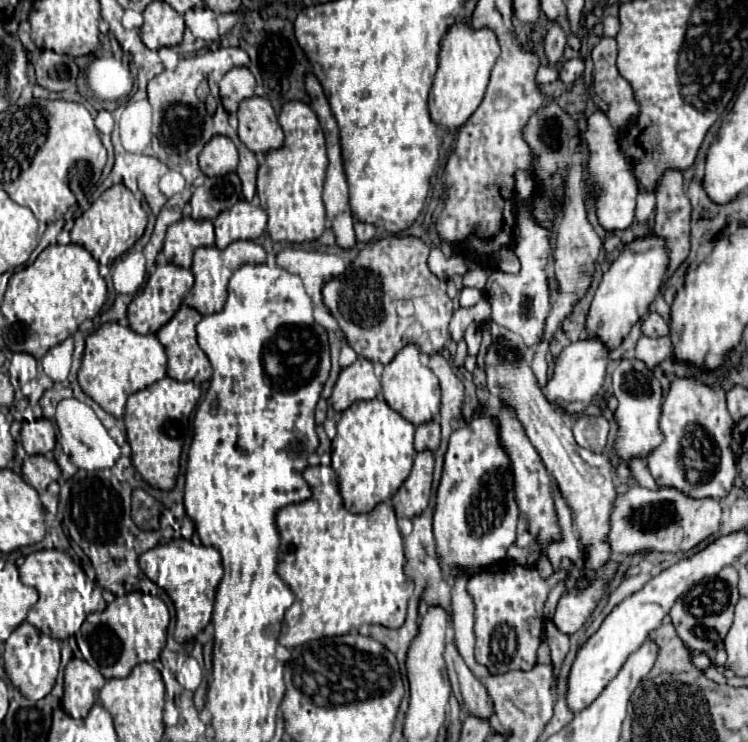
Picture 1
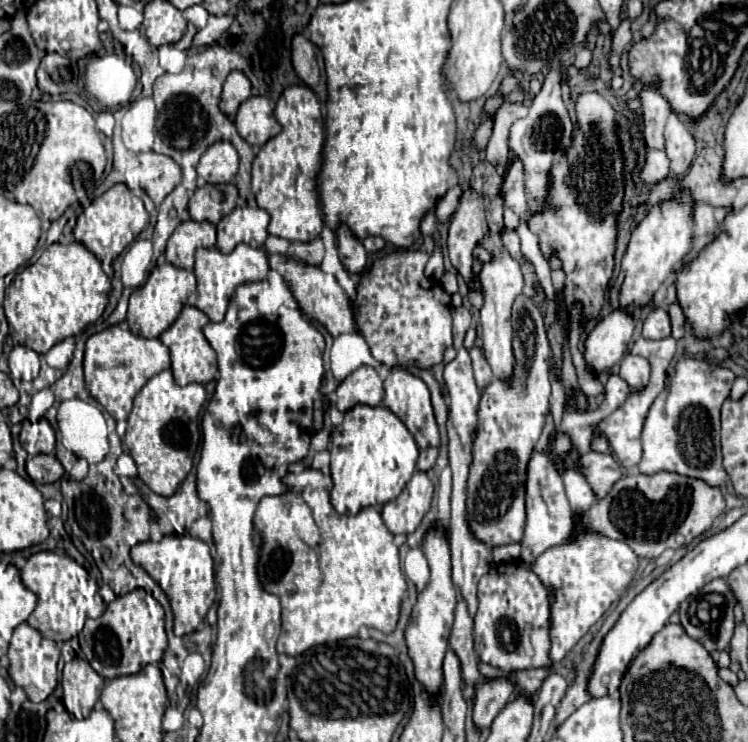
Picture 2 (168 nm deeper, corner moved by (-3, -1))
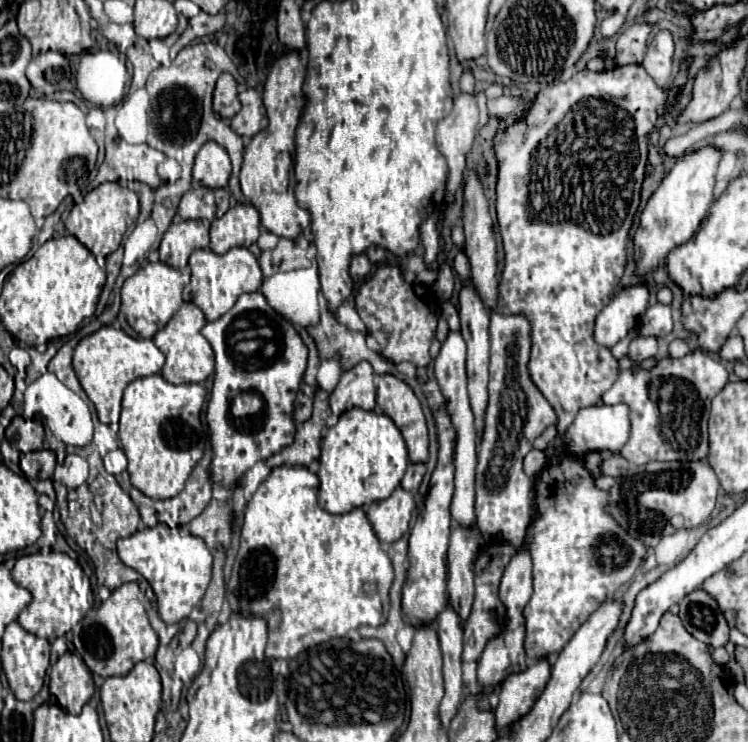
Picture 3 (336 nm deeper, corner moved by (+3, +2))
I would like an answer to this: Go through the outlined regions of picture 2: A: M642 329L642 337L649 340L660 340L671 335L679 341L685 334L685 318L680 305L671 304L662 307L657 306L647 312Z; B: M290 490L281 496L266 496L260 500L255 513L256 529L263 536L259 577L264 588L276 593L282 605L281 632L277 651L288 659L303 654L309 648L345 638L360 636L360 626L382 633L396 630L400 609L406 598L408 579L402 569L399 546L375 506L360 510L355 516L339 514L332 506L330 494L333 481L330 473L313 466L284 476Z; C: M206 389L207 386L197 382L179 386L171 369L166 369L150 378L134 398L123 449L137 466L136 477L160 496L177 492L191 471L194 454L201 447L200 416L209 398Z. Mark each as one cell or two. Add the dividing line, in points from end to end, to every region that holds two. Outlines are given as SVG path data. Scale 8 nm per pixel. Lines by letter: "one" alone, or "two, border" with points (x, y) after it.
A: two, border (665, 307), (670, 322), (671, 334)
B: one
C: one

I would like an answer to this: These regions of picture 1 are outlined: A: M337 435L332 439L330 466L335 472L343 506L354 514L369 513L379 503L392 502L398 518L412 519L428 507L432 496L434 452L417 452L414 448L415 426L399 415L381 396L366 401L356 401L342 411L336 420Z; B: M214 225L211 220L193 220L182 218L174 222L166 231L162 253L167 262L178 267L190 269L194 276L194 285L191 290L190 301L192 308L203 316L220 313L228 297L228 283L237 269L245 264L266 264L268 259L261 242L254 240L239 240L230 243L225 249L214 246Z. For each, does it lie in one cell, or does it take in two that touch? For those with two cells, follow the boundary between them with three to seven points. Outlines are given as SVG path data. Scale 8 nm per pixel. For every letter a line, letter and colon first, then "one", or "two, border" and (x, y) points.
A: two, border (418, 452), (414, 456), (408, 477), (398, 487), (390, 501)
B: two, border (213, 246), (198, 246), (193, 251), (190, 268)

